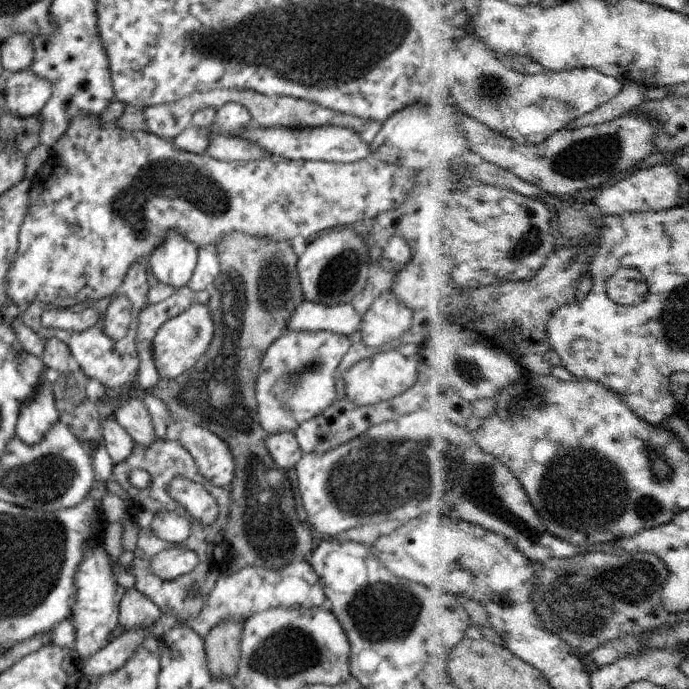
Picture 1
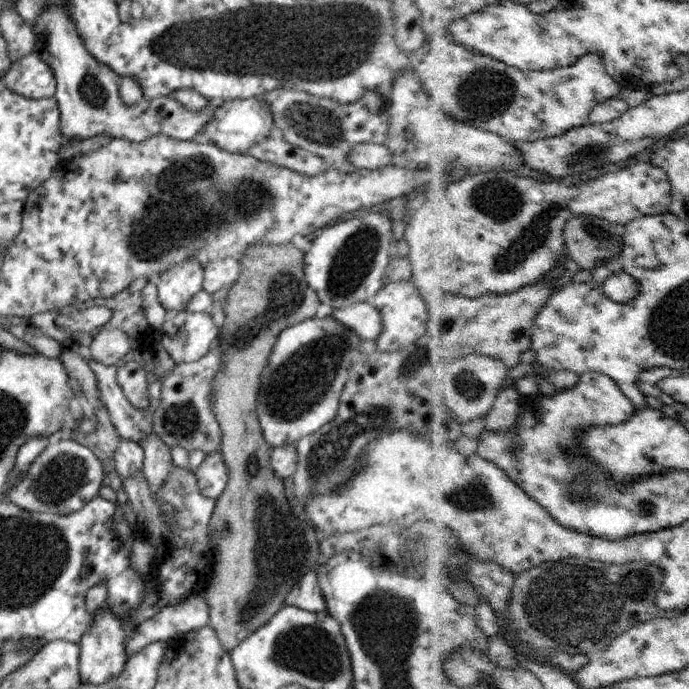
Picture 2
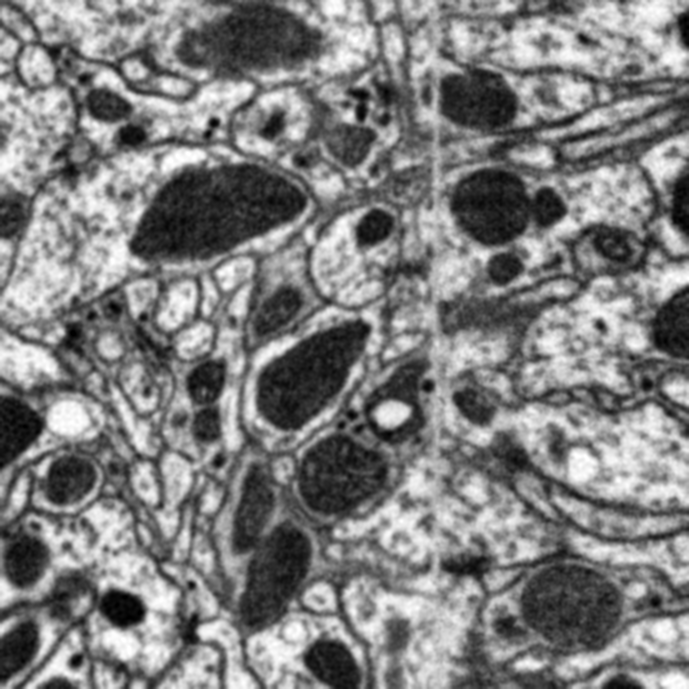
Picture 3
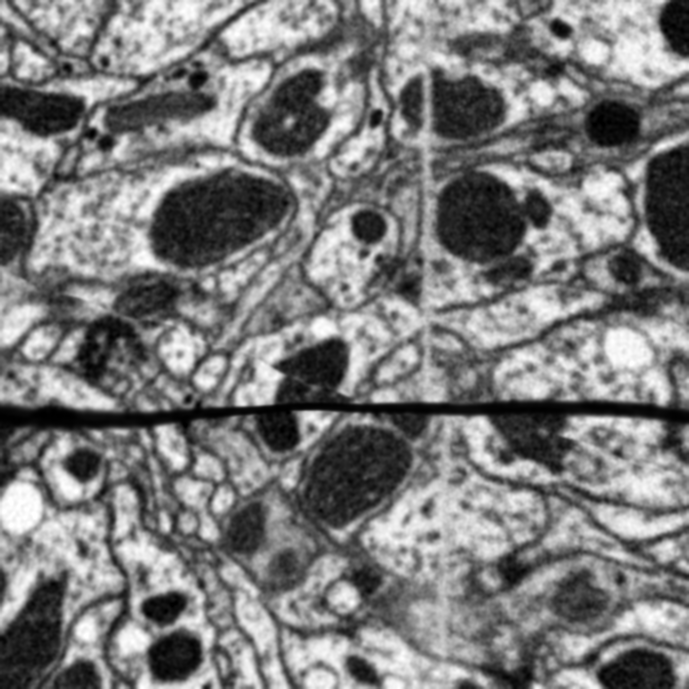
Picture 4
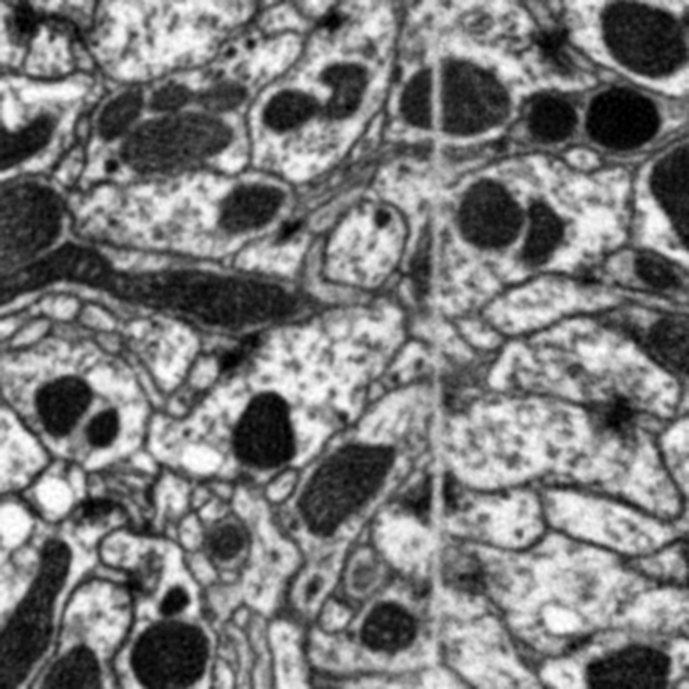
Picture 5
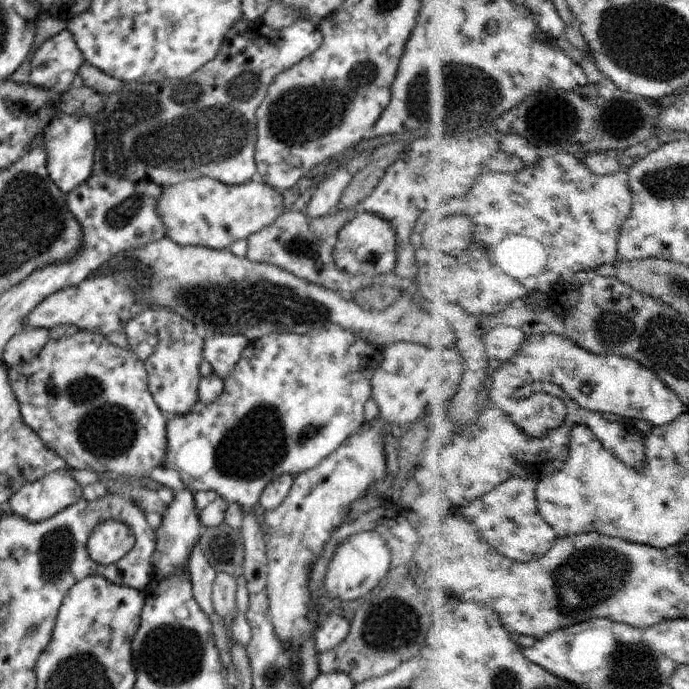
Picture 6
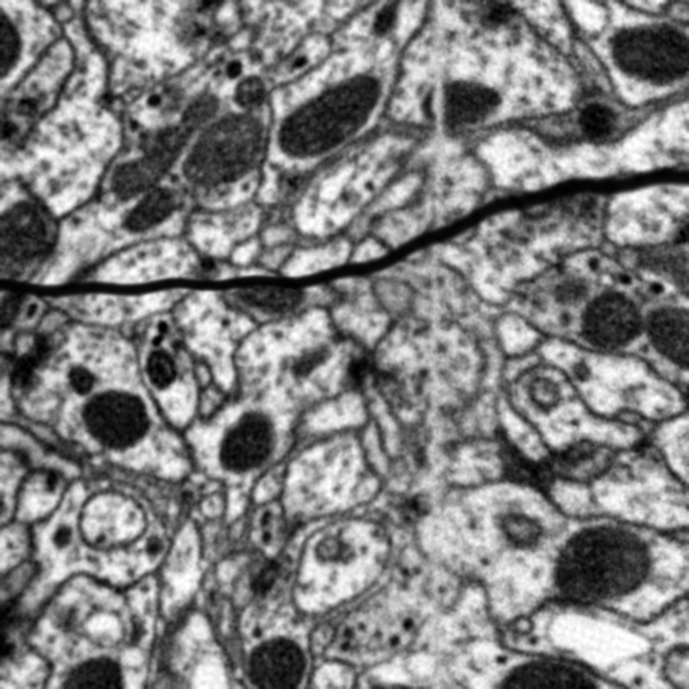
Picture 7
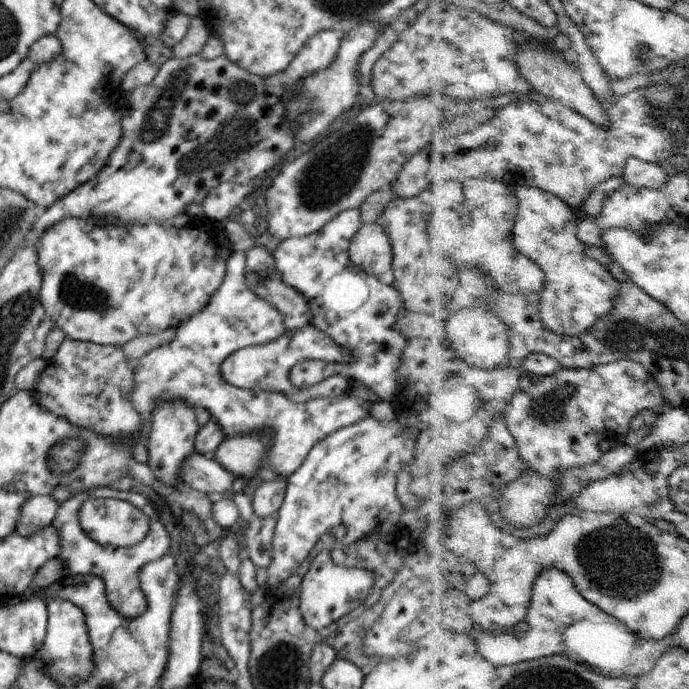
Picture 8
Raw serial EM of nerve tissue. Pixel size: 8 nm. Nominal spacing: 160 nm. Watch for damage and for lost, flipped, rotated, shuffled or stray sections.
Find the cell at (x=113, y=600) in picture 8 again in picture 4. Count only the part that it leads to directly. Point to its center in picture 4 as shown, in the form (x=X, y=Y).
(x=51, y=566)

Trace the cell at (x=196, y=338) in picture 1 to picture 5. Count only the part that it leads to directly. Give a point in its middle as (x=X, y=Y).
(x=205, y=372)

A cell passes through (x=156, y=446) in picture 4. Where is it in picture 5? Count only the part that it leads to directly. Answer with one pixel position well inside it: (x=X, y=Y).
(x=170, y=496)

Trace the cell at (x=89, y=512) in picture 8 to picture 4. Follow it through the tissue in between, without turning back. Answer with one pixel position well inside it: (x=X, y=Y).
(x=164, y=646)

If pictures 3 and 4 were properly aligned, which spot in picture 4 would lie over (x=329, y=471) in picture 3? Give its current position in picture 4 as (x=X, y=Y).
(x=338, y=465)

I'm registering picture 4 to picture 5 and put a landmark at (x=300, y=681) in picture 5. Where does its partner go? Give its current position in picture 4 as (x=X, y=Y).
(x=309, y=679)

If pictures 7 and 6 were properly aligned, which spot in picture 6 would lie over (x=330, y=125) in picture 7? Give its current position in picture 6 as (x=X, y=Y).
(x=328, y=114)

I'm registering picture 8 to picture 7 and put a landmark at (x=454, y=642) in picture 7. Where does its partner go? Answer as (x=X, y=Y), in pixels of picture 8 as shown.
(x=455, y=648)

